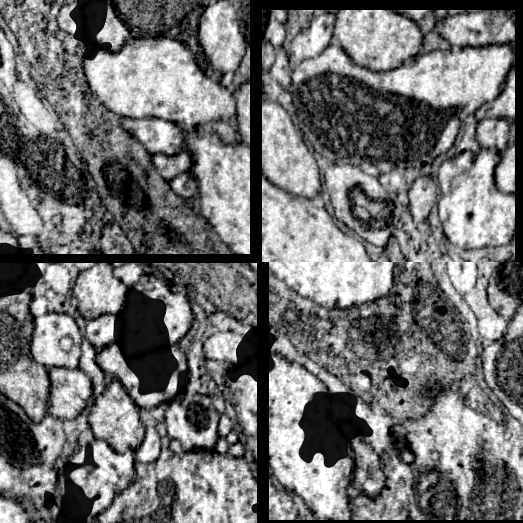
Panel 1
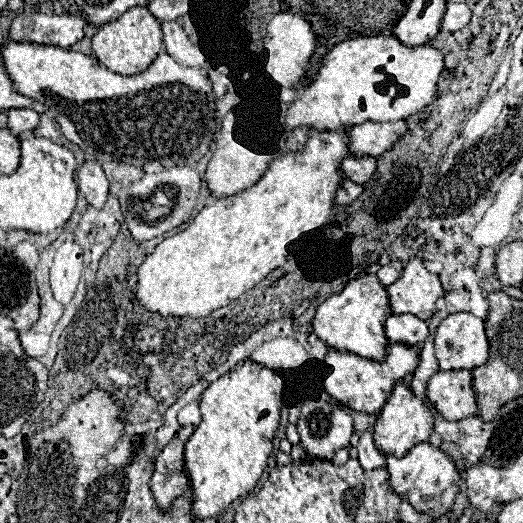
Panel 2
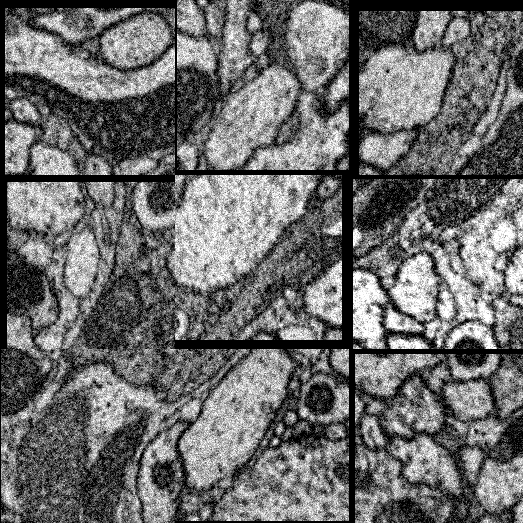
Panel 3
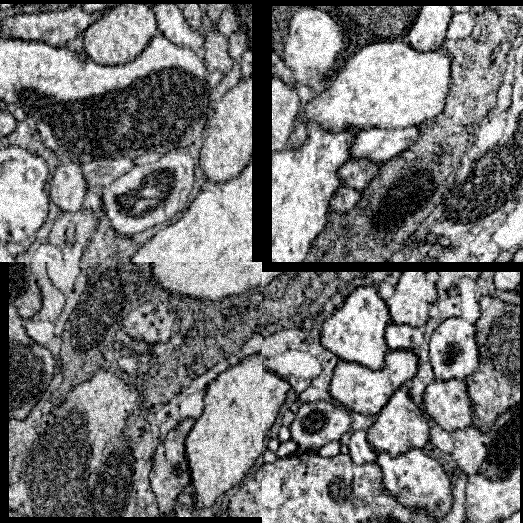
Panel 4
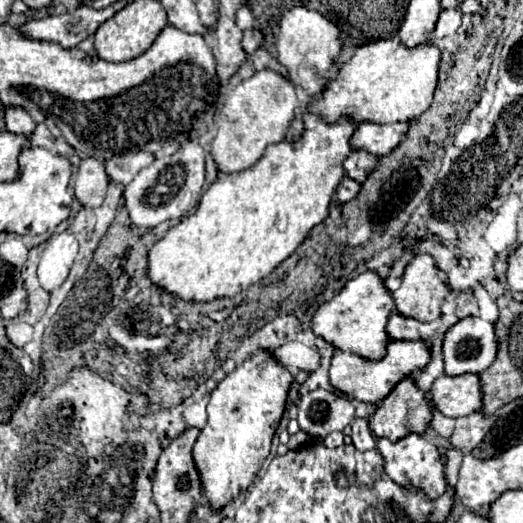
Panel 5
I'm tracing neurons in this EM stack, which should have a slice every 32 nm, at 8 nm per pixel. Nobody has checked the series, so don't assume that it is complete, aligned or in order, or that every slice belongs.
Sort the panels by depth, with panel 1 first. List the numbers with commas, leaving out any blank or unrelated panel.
1, 2, 4, 5, 3

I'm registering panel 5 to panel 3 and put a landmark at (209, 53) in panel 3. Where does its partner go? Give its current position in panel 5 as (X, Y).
(203, 46)

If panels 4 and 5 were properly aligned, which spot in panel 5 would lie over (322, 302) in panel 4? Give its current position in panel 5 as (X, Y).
(320, 290)

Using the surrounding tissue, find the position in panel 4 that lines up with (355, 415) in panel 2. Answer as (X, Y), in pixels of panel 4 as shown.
(351, 416)

